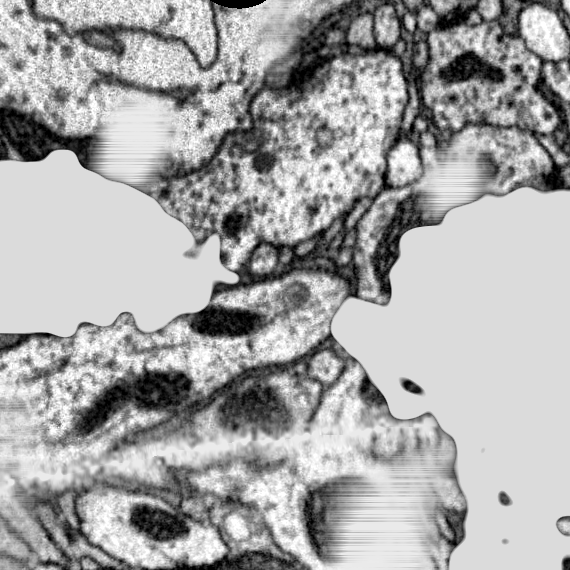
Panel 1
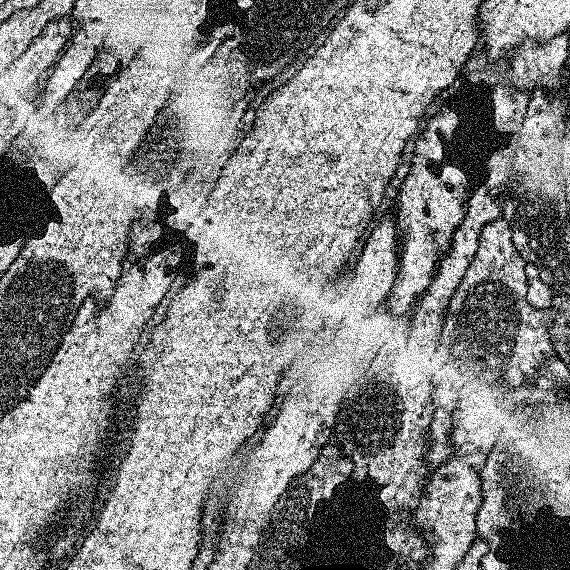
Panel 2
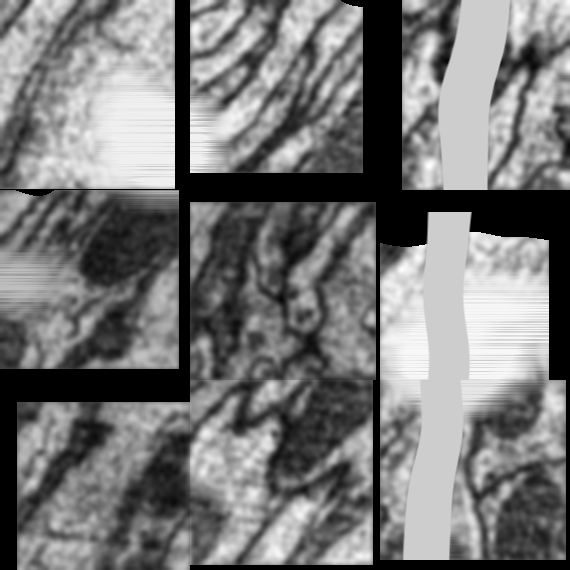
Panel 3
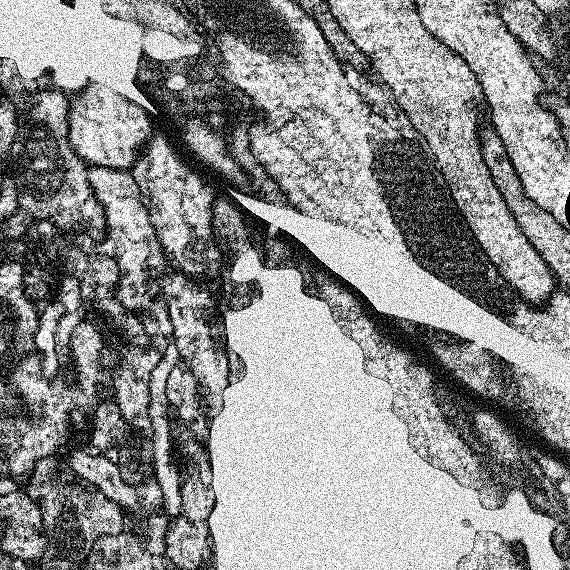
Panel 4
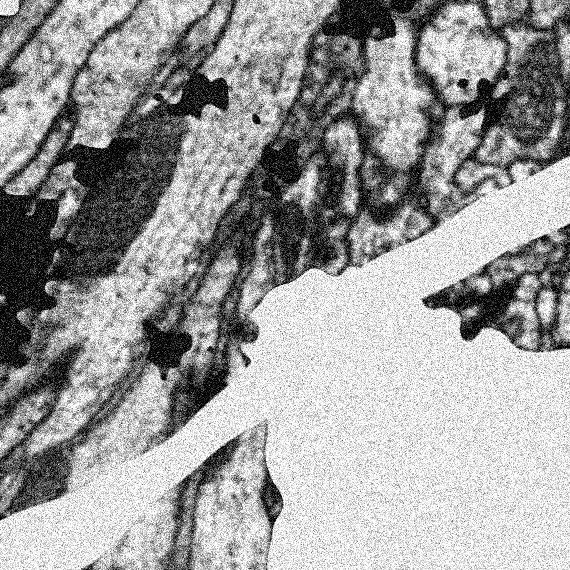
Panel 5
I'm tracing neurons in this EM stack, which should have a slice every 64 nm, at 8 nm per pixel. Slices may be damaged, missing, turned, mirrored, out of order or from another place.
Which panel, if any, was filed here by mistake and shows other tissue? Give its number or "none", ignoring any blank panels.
1

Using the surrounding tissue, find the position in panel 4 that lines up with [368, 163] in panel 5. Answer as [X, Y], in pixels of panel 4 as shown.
[204, 214]

